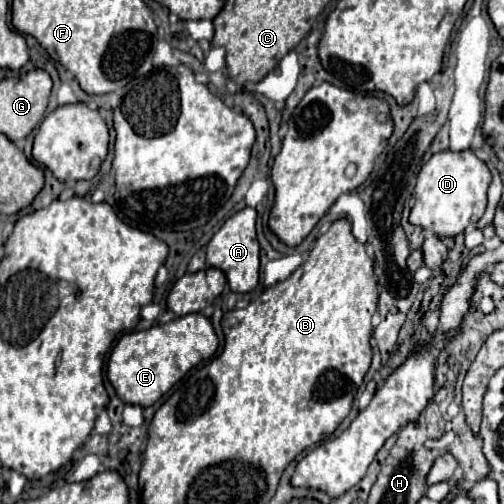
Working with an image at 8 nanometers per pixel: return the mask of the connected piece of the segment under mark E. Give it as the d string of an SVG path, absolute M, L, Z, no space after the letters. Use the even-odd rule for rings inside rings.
M201 313L177 317L165 325L123 335L107 361L107 379L123 403L149 407L163 397L189 369L207 361L219 347L211 321Z

